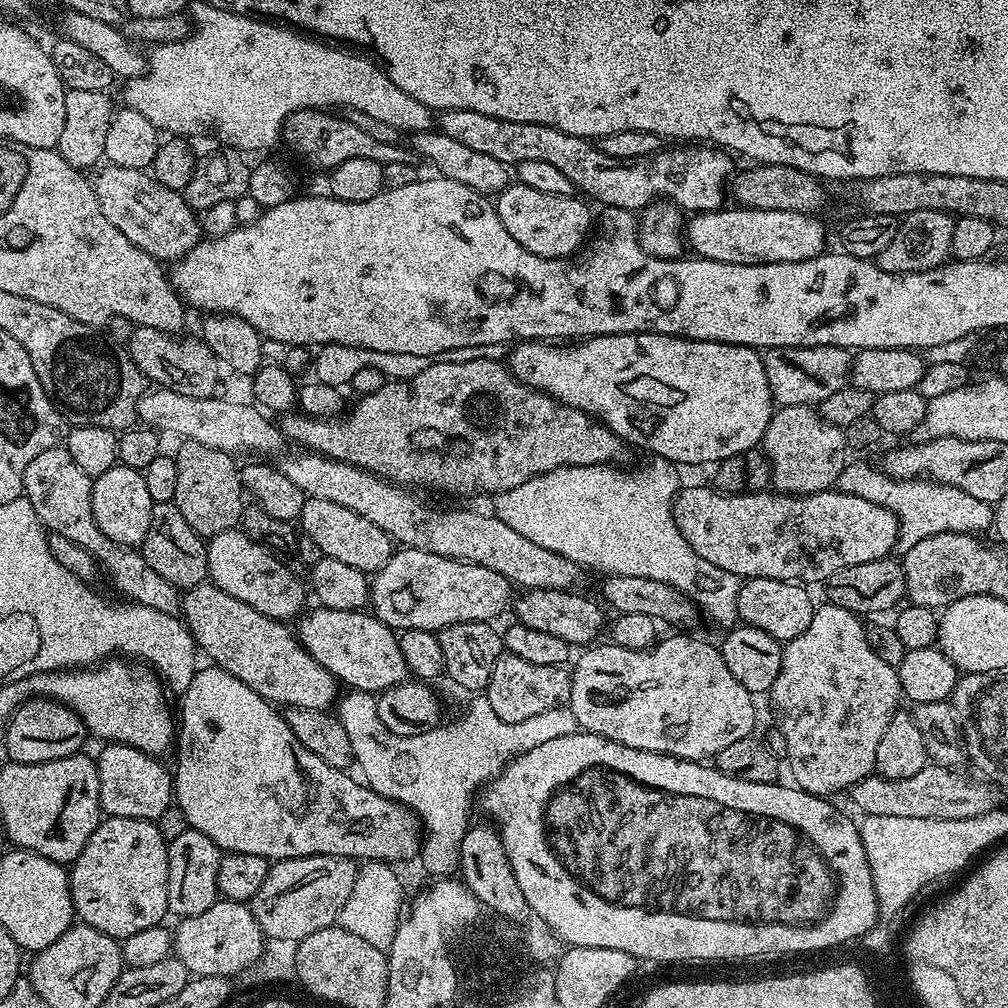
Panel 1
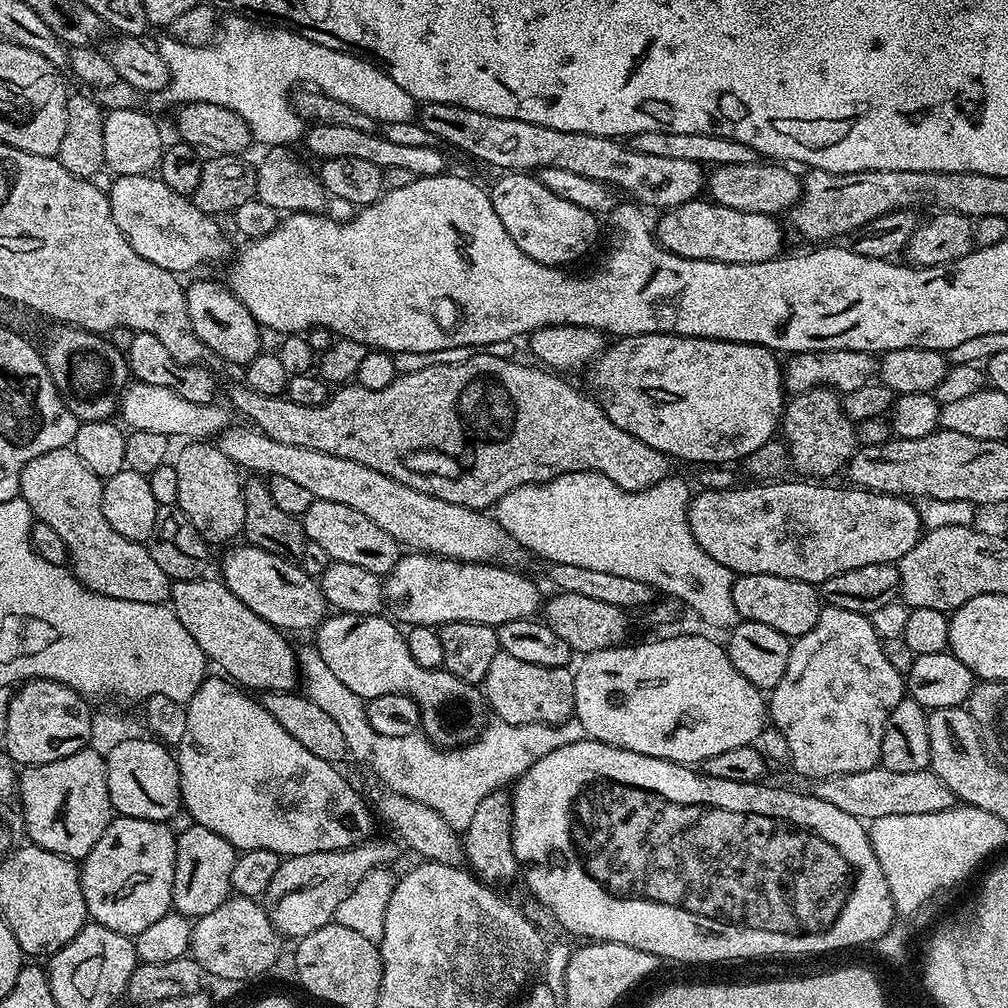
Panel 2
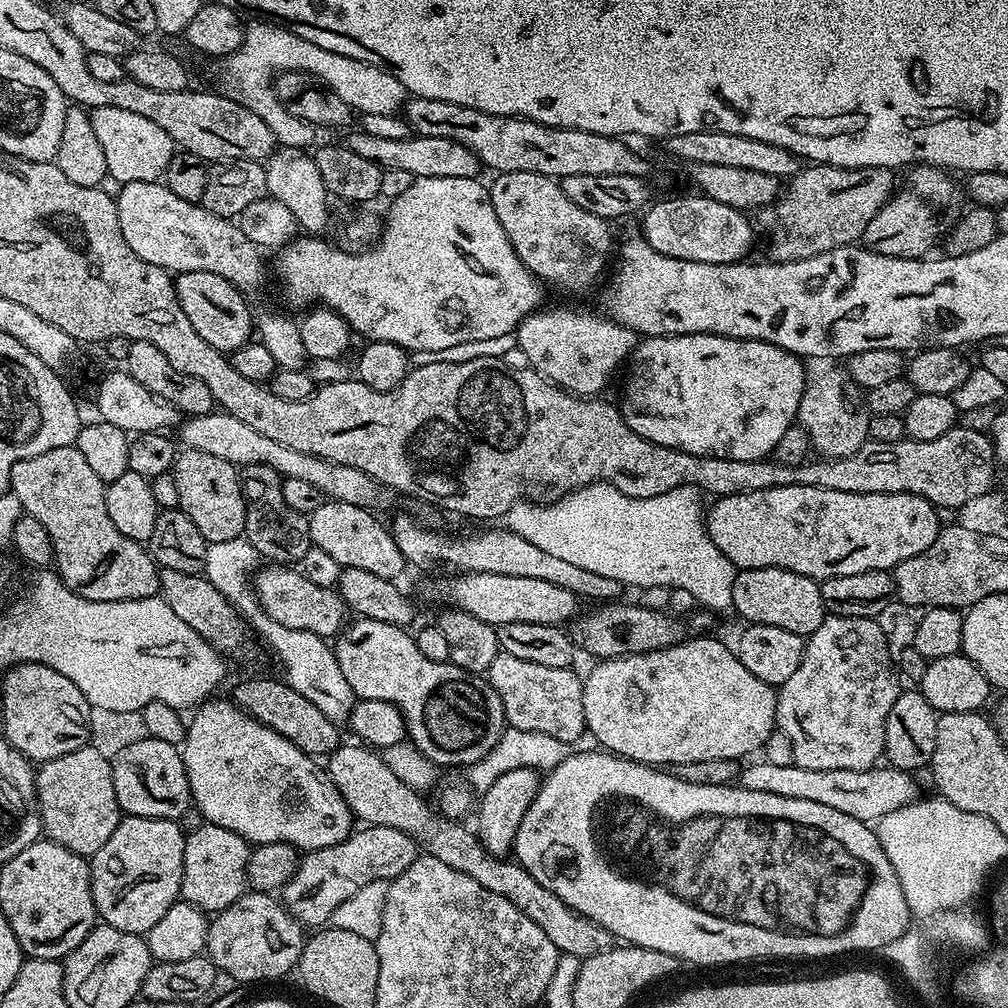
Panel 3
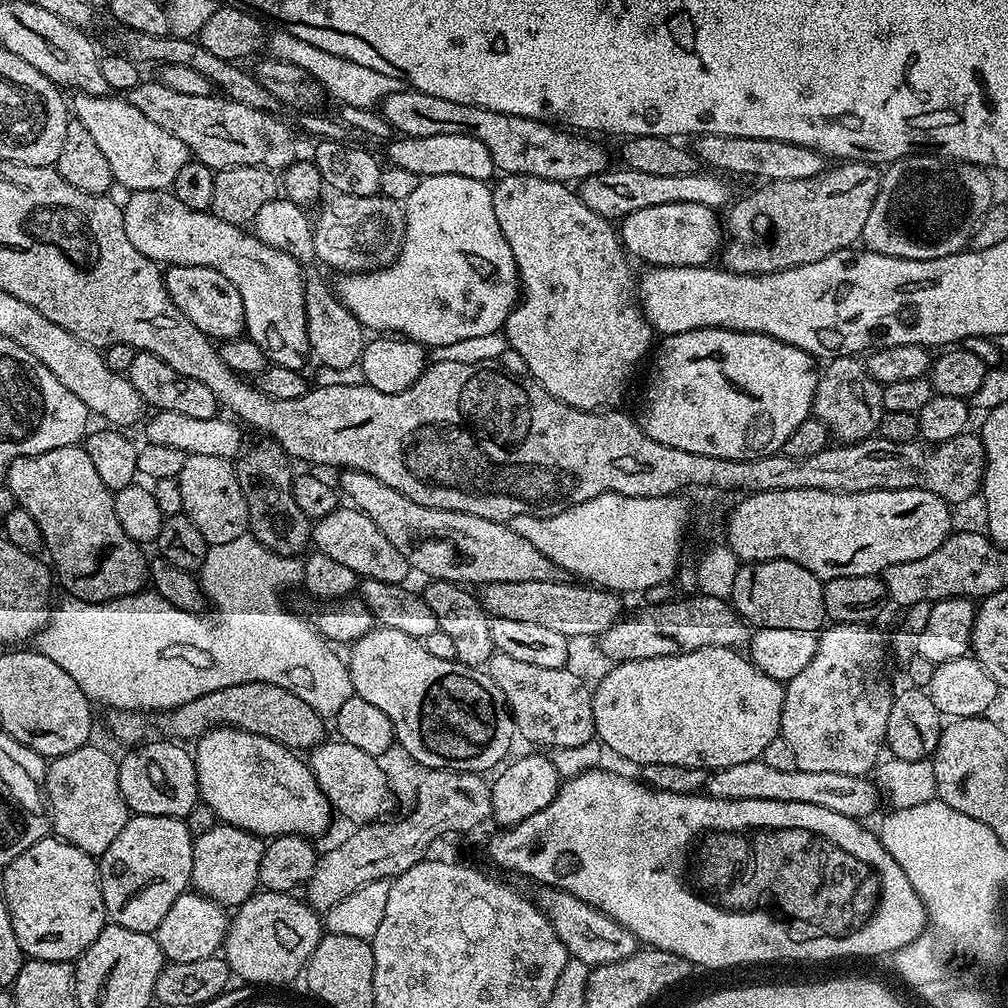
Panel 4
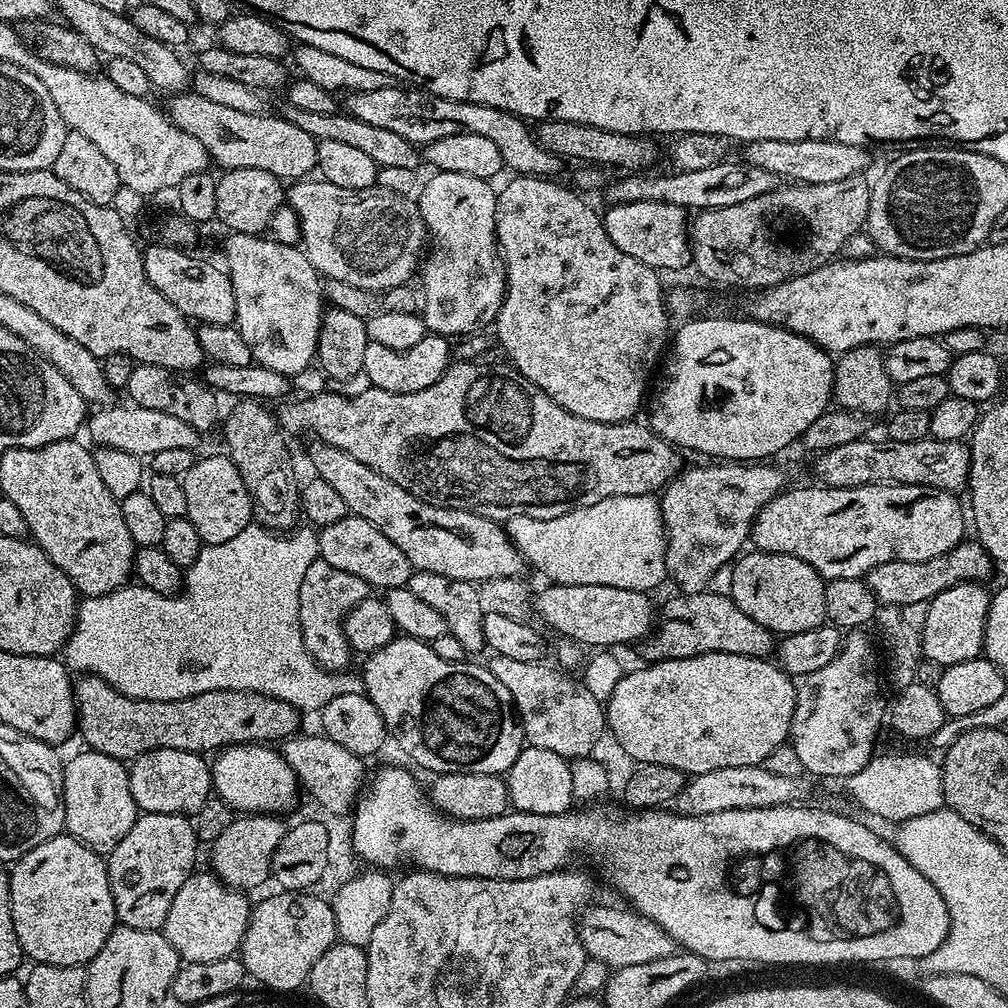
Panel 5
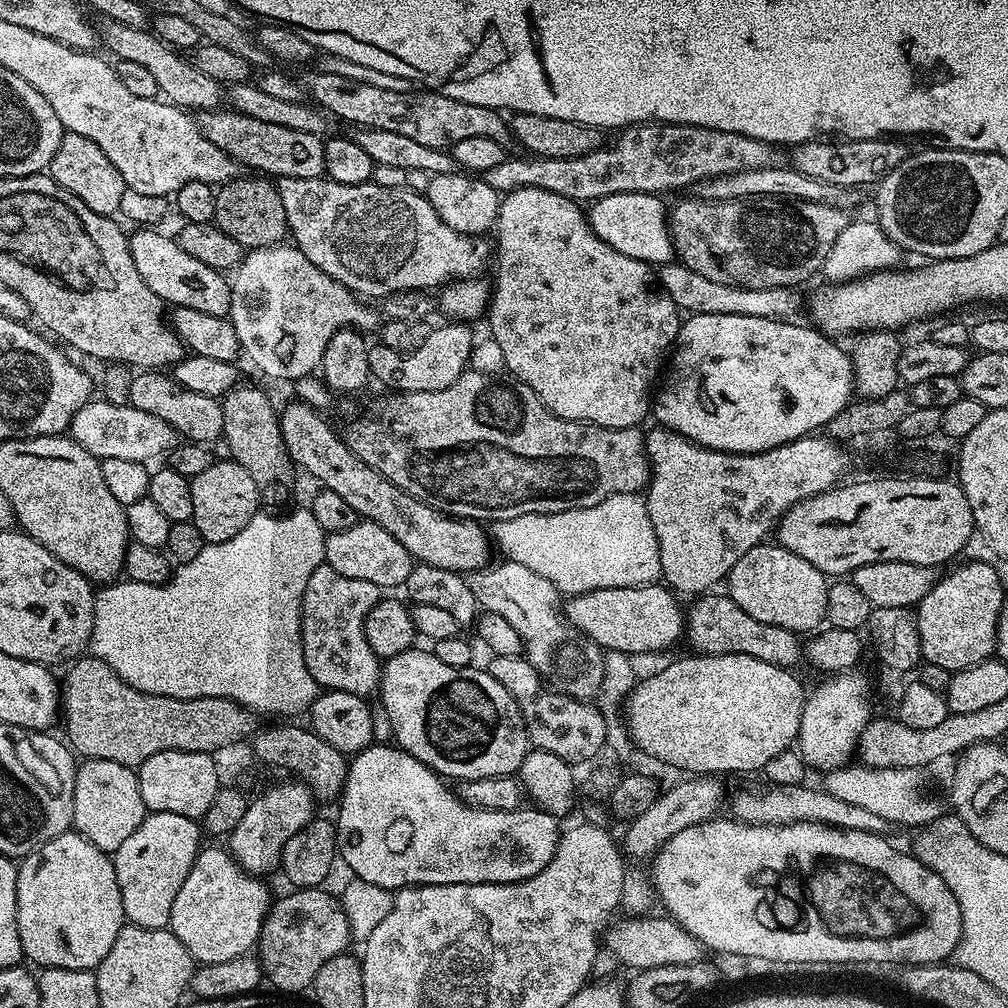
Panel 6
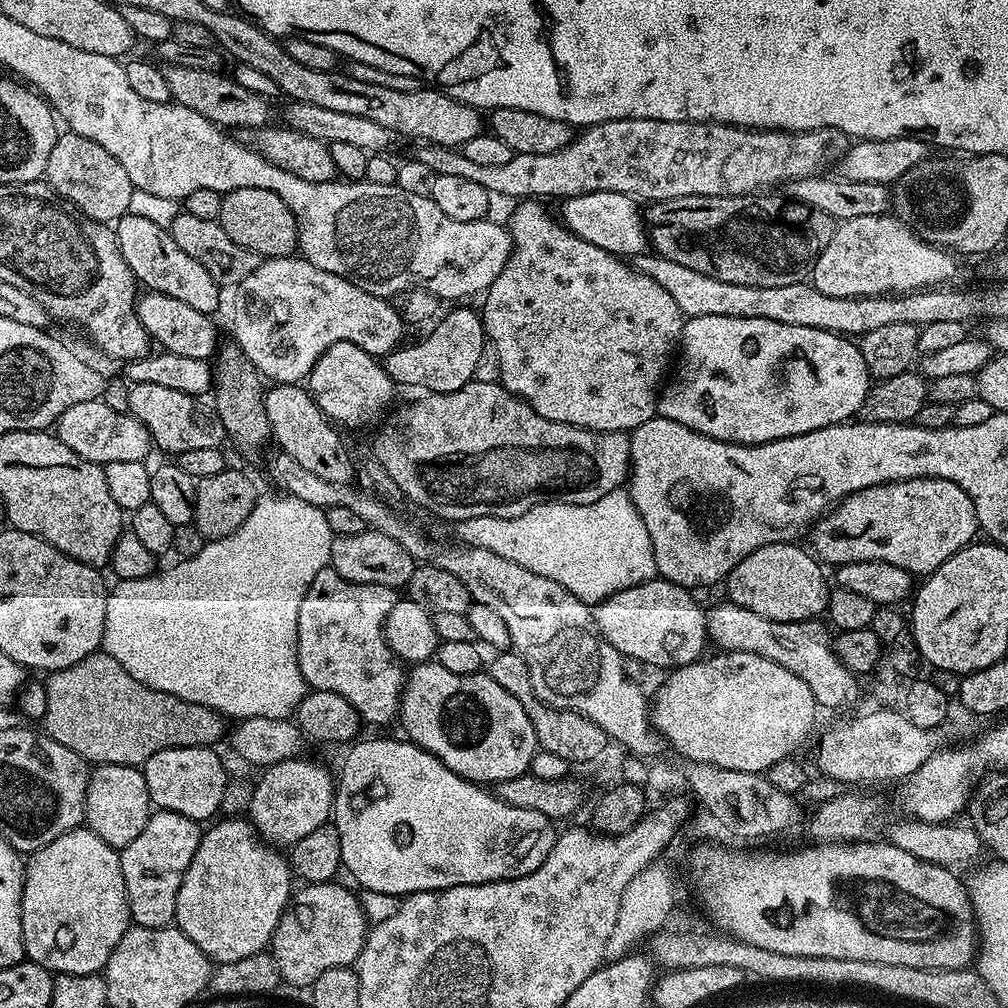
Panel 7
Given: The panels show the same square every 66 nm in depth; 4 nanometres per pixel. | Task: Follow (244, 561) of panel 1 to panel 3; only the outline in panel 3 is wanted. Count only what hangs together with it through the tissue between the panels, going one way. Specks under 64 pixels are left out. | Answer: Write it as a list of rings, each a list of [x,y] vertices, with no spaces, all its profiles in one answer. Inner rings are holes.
[[[292,566],[264,567],[268,568],[261,567],[255,573],[254,591],[260,602],[260,609],[270,618],[274,618],[274,622],[290,630],[306,630],[325,638],[335,637],[345,627],[350,609],[336,588],[318,586],[310,582],[310,578],[306,578],[303,571]]]

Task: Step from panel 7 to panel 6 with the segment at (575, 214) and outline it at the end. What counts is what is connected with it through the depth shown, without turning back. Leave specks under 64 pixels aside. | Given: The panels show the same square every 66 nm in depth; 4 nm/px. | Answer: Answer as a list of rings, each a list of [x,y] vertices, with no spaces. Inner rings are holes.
[[[623,192],[610,194],[601,200],[591,201],[586,215],[592,229],[602,242],[614,246],[626,258],[638,258],[643,264],[659,266],[673,263],[676,247],[672,245],[671,232],[668,229],[669,209],[659,195],[651,192]]]

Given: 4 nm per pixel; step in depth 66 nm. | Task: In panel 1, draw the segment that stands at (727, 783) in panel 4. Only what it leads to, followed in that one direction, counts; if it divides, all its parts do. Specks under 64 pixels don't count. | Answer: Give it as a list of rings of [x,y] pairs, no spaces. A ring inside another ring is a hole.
[[[929,762],[918,774],[910,774],[910,778],[891,780],[879,774],[870,775],[852,785],[850,795],[864,816],[978,818],[978,814],[997,811],[998,804],[997,789],[991,783],[976,780],[963,776],[956,768],[943,768],[941,764]]]

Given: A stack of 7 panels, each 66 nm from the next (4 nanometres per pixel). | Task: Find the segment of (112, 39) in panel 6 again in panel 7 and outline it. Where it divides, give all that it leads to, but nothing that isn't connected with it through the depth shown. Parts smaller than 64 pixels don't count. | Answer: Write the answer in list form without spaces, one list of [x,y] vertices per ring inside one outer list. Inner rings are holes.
[[[186,66],[165,67],[163,69],[166,78],[166,86],[170,86],[172,100],[177,104],[186,106],[186,110],[194,110],[194,114],[202,114],[210,122],[214,122],[225,130],[243,130],[245,128],[262,128],[273,123],[272,108],[269,97],[259,96],[246,86],[238,86],[231,75],[223,71],[207,68],[206,70],[194,70]]]

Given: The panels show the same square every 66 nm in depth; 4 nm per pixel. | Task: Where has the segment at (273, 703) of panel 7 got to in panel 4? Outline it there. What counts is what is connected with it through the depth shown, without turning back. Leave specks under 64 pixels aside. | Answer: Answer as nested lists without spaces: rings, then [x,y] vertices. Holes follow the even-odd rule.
[[[245,534],[234,538],[234,542],[211,545],[206,554],[206,562],[199,570],[198,579],[207,603],[216,607],[216,613],[213,616],[204,616],[205,614],[175,608],[170,602],[166,602],[158,593],[151,590],[141,590],[134,596],[118,598],[110,601],[109,604],[91,604],[85,600],[68,598],[65,599],[65,604],[57,603],[55,605],[51,620],[36,635],[34,644],[42,654],[46,654],[51,660],[58,662],[58,666],[62,666],[62,670],[66,670],[66,674],[70,674],[70,678],[74,678],[74,682],[78,682],[78,686],[82,686],[82,690],[87,694],[89,700],[97,705],[105,704],[105,709],[108,710],[160,714],[169,708],[177,708],[186,702],[194,702],[194,698],[202,698],[202,694],[210,694],[214,690],[222,690],[226,686],[238,686],[242,682],[270,682],[274,686],[282,686],[282,690],[290,690],[290,694],[298,694],[298,698],[302,698],[302,702],[307,702],[309,706],[314,706],[314,710],[320,716],[332,718],[335,717],[338,710],[342,710],[346,698],[350,698],[354,694],[350,682],[350,670],[345,657],[339,656],[336,653],[339,651],[325,640],[309,621],[307,624],[298,613],[291,612],[284,605],[283,598],[280,597],[280,591],[287,584],[299,585],[303,574],[304,565],[297,557],[274,554],[266,546],[259,544],[251,534]]]

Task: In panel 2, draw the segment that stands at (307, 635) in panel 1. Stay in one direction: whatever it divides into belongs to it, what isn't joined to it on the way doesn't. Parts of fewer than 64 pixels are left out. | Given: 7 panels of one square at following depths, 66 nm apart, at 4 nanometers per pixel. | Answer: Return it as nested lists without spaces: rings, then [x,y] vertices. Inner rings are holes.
[[[336,612],[325,616],[320,627],[315,629],[314,647],[322,654],[326,666],[330,666],[338,682],[354,690],[354,694],[358,694],[365,702],[382,694],[399,692],[410,697],[420,708],[423,735],[437,748],[463,748],[465,744],[478,740],[486,727],[483,691],[444,668],[420,666],[410,654],[410,646],[406,646],[405,633],[399,630],[384,614],[367,616]]]

